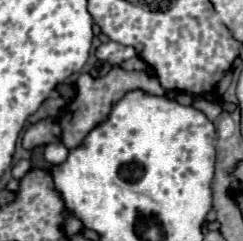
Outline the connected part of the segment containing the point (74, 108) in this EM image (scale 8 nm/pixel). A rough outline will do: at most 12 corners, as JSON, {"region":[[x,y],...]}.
{"region":[[112,68],[78,78],[58,116],[62,144],[78,148],[132,90],[164,94],[146,72]]}

